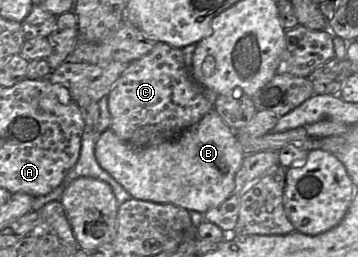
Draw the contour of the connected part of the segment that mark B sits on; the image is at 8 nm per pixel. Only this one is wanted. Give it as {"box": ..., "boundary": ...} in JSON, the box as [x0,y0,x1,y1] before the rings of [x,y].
{"box":[95,109,245,213],"boundary":[[[215,109],[203,116],[197,123],[184,129],[177,136],[149,146],[136,146],[119,138],[110,128],[99,134],[95,145],[95,157],[125,190],[136,199],[171,203],[200,213],[220,205],[233,192],[235,174],[245,157],[241,145],[232,130]]]}

